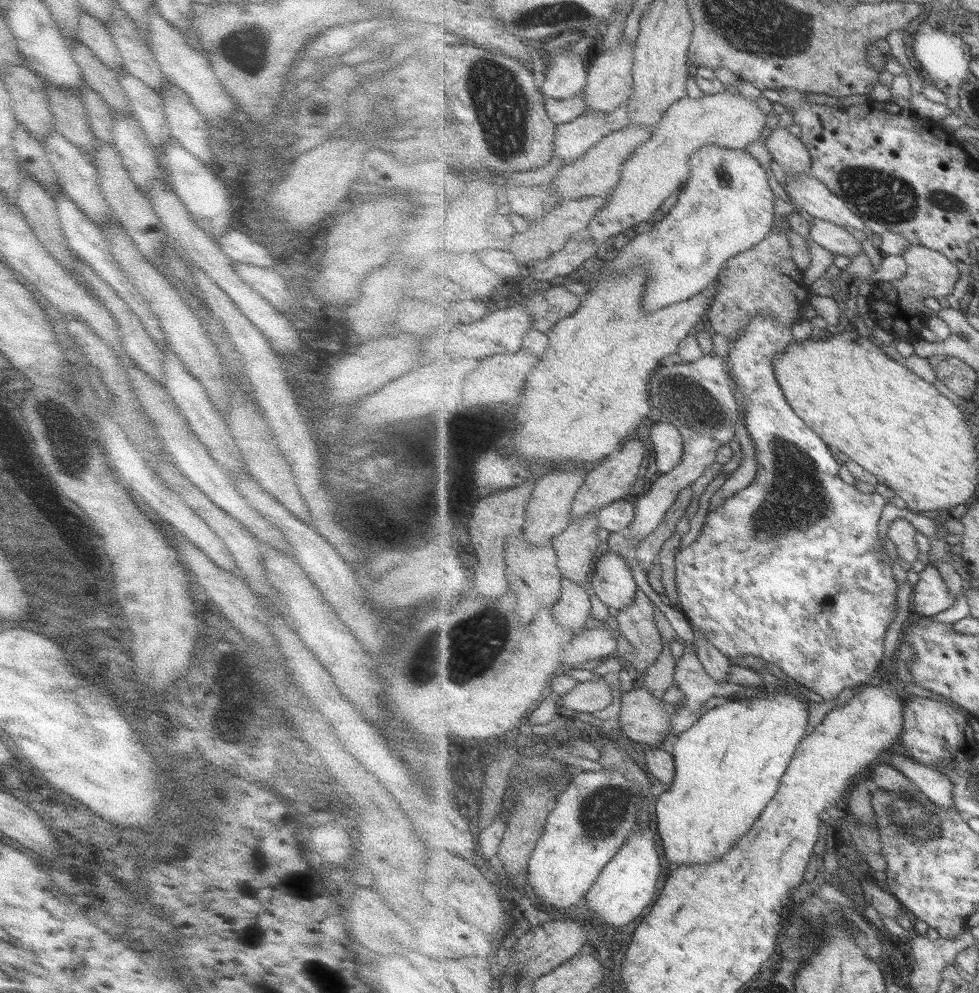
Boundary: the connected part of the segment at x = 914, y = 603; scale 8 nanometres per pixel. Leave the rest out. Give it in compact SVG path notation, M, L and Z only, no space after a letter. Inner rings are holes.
M931 564L919 573L919 580L911 593L911 610L922 617L935 616L956 604L940 570Z

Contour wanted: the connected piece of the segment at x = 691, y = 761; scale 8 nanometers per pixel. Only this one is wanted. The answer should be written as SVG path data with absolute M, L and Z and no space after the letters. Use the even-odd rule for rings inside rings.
M783 684L772 688L767 686L759 689L754 696L727 701L725 704L710 708L693 726L679 734L678 737L675 737L676 743L672 750L676 766L675 778L672 784L667 787L667 790L660 794L656 802L656 824L660 839L663 840L663 848L668 856L671 869L686 864L705 864L719 860L745 832L751 830L755 820L763 814L766 806L778 794L783 775L786 774L791 758L795 756L799 744L806 739L807 728L809 728L810 721L814 719L814 716L810 716L809 705L805 702L806 698L801 699L799 696L795 696L793 691Z

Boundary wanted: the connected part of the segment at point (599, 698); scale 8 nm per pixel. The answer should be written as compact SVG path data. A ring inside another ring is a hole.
M602 678L577 683L571 692L561 695L557 707L569 715L577 712L588 712L593 715L611 706L611 702L617 698L613 690L614 688Z

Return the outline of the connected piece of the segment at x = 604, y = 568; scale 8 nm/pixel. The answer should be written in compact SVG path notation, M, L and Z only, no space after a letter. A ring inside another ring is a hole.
M608 550L601 556L595 563L591 581L596 596L612 613L635 603L637 584L631 566L619 554Z

